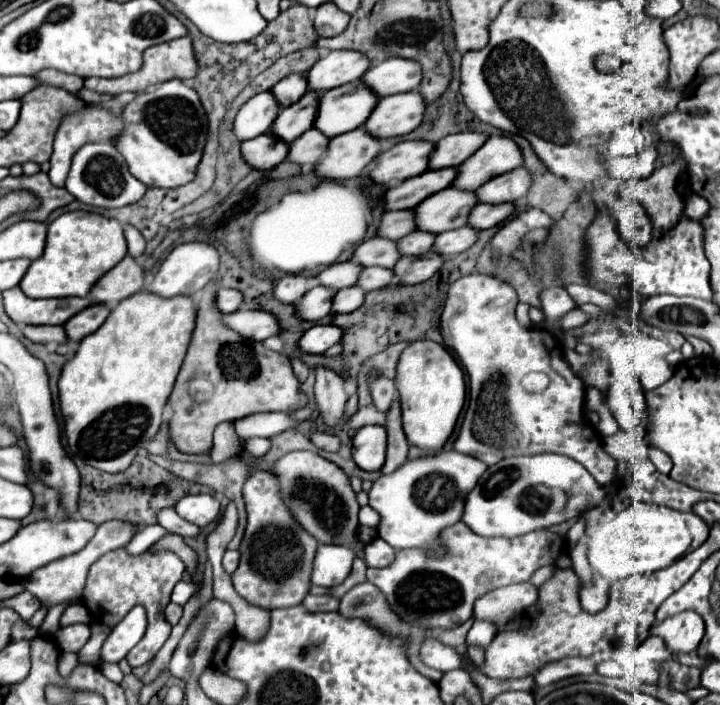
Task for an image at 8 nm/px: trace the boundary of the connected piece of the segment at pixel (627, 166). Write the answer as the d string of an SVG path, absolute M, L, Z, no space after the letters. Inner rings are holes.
M652 144L642 154L608 160L608 174L616 176L620 180L648 178L652 174L652 170L654 170L656 158L658 158L658 148L656 148L656 144Z

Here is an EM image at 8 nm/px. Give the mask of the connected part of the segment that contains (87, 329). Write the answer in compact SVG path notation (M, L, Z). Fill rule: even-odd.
M106 304L88 306L88 308L80 310L76 316L72 316L72 320L68 320L68 324L64 324L64 330L70 340L80 342L84 336L96 332L104 324L108 314L110 314L110 308Z

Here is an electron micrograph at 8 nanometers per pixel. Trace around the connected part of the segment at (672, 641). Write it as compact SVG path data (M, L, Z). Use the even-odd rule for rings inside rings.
M684 610L680 614L666 618L660 624L654 624L652 634L664 638L668 648L672 648L674 654L692 652L698 648L704 636L704 620L696 612Z

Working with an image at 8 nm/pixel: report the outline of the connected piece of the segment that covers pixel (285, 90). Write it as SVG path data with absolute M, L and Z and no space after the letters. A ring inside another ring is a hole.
M290 74L284 80L280 80L280 84L276 84L272 88L274 96L278 98L280 106L288 106L294 104L296 100L300 100L300 96L308 90L308 80L306 74Z

